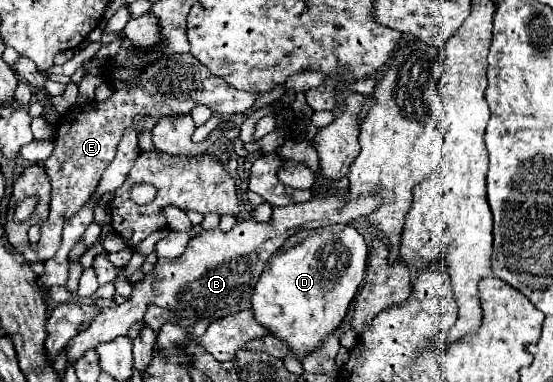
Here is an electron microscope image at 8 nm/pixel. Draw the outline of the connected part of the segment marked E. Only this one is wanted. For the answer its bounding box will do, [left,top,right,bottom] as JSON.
[37,53,259,261]

